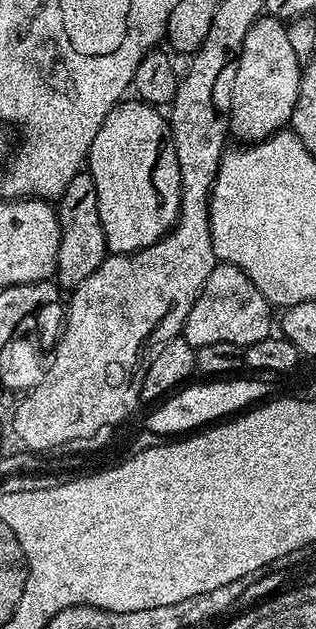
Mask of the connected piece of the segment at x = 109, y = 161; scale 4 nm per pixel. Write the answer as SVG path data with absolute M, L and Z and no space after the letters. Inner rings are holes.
M123 99L119 101L116 107L112 107L112 111L108 111L104 123L100 123L100 131L96 131L96 139L92 139L92 143L90 144L88 172L92 180L96 183L96 207L100 211L100 227L104 227L106 247L111 254L135 253L141 249L152 247L161 237L166 236L166 234L178 223L178 212L180 211L180 203L182 202L180 163L176 159L176 147L174 146L174 140L170 134L170 122L163 114L161 117L158 113L161 112L159 112L155 106L146 104L145 101Z

